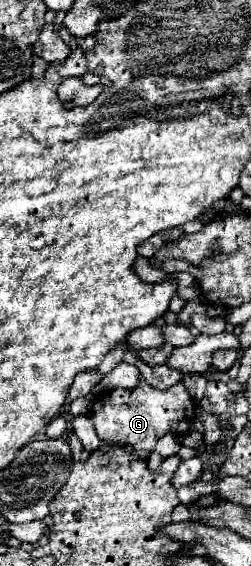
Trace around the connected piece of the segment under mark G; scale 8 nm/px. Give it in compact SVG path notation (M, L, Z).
M176 383L164 391L150 385L136 385L132 389L114 389L96 399L90 409L90 419L102 441L118 441L136 451L152 451L156 441L166 433L182 435L196 419L196 405L184 383Z

